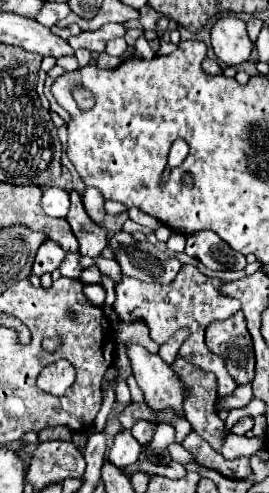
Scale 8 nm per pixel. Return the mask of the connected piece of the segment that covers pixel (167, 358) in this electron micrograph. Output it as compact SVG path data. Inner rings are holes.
M178 330L172 338L168 338L166 344L160 346L158 356L160 356L166 364L174 364L174 358L176 358L176 354L178 354L184 338L188 338L188 336L190 336L190 330Z

